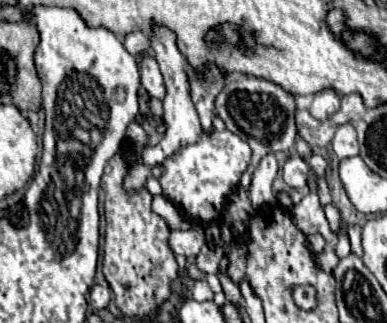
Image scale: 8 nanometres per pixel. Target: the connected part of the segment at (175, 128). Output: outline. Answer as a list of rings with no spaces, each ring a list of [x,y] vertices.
[[[153,25],[151,31],[147,33],[147,37],[151,41],[151,49],[161,67],[165,89],[167,89],[165,99],[163,99],[163,119],[167,125],[165,137],[155,147],[145,147],[143,155],[141,155],[143,163],[155,165],[155,163],[163,163],[165,159],[169,159],[169,155],[173,155],[173,151],[177,151],[177,147],[185,147],[185,143],[197,143],[197,139],[201,139],[201,125],[199,125],[199,115],[195,111],[195,105],[191,101],[189,77],[187,77],[189,65],[177,47],[177,35],[173,35],[173,31],[169,31],[167,27]]]

